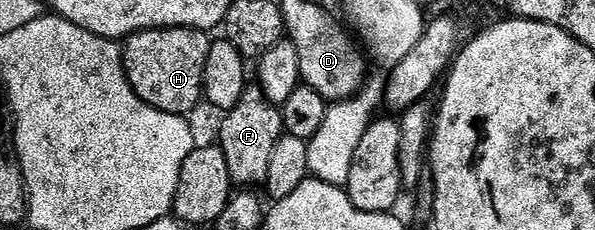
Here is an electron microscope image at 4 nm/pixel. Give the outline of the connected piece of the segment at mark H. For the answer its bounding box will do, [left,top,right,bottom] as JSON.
[122,26,210,115]

